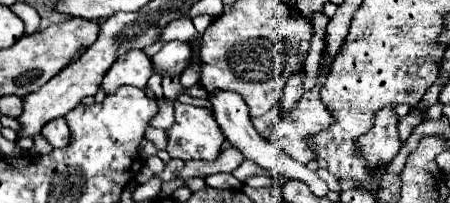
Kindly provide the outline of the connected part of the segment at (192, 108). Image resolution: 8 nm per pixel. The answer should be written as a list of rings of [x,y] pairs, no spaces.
[[[174,101],[176,123],[168,129],[168,155],[174,159],[214,161],[226,141],[208,107]]]

